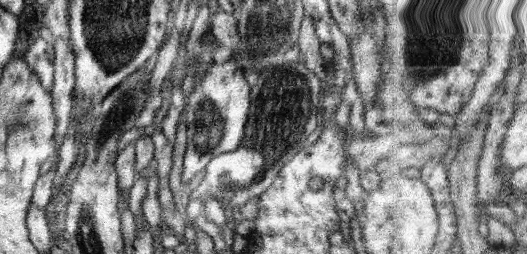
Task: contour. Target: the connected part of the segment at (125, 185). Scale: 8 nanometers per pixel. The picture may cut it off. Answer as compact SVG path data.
M132 142L121 150L116 159L116 172L118 175L118 211L120 219L126 226L122 233L127 238L135 238L135 219L129 210L129 191L137 179L135 173L135 145Z

